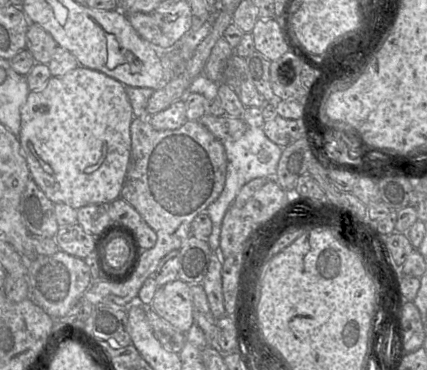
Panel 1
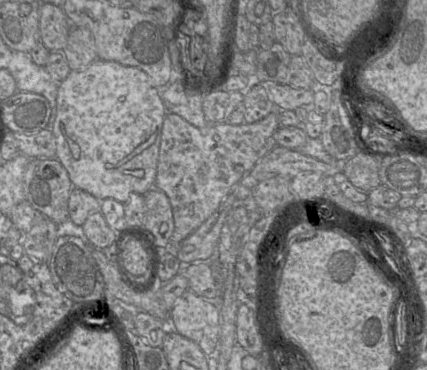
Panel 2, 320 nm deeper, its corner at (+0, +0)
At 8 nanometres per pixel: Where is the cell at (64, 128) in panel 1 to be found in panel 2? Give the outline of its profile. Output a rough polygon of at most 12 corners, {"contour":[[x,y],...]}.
{"contour":[[97,59],[58,86],[56,158],[125,204],[155,186],[167,110]]}

